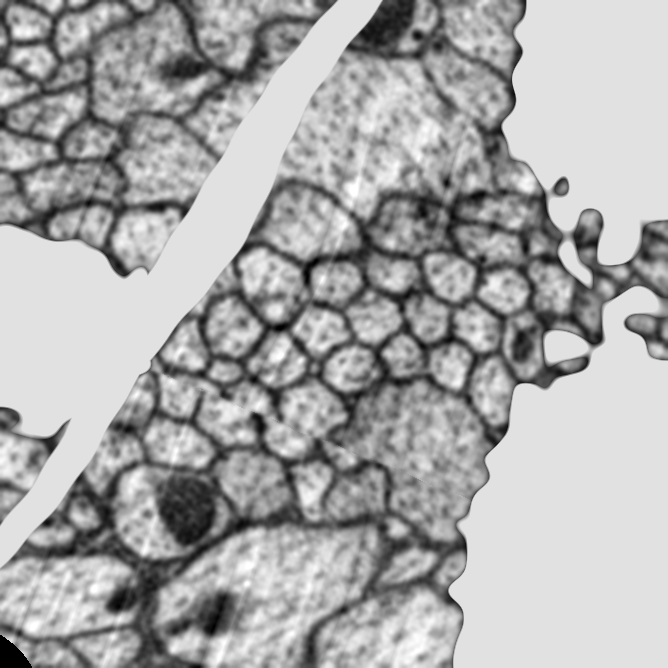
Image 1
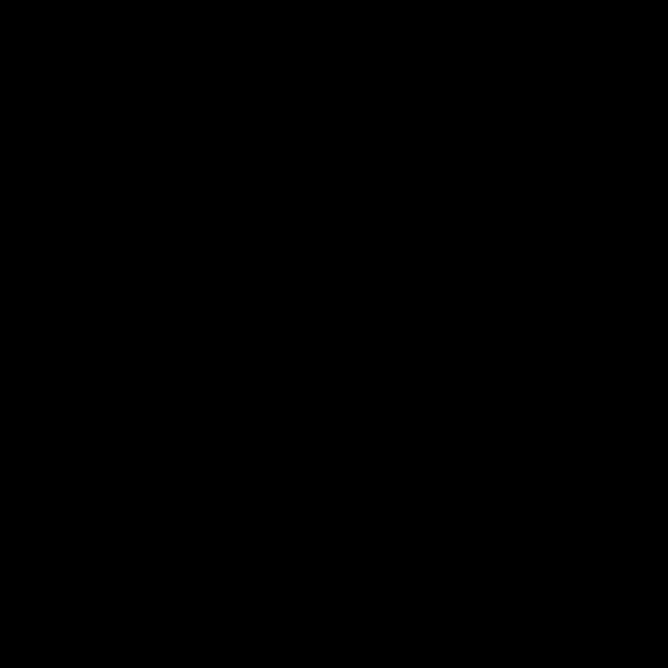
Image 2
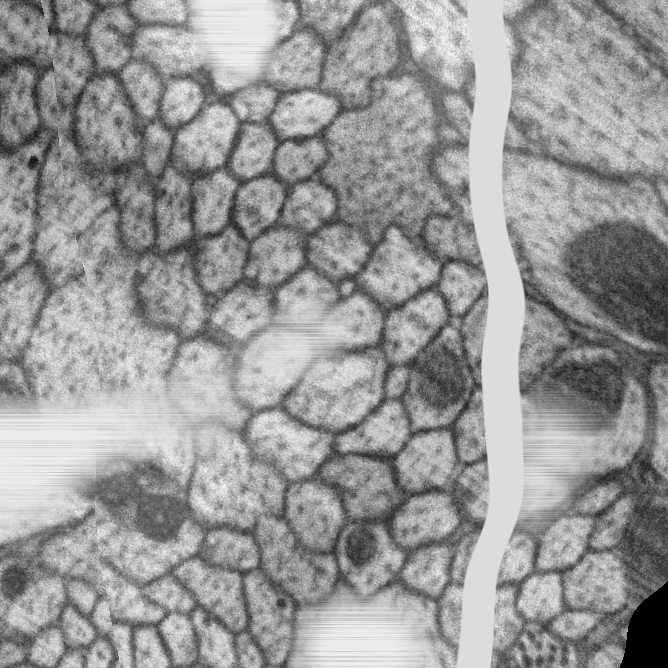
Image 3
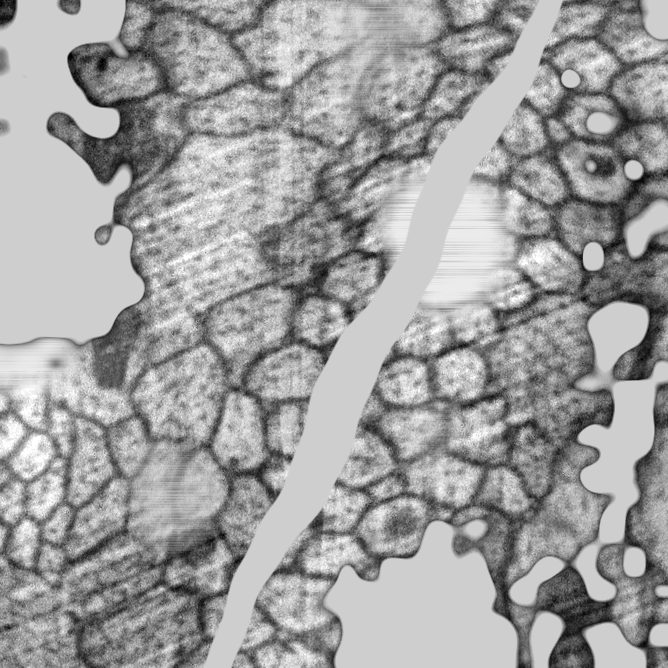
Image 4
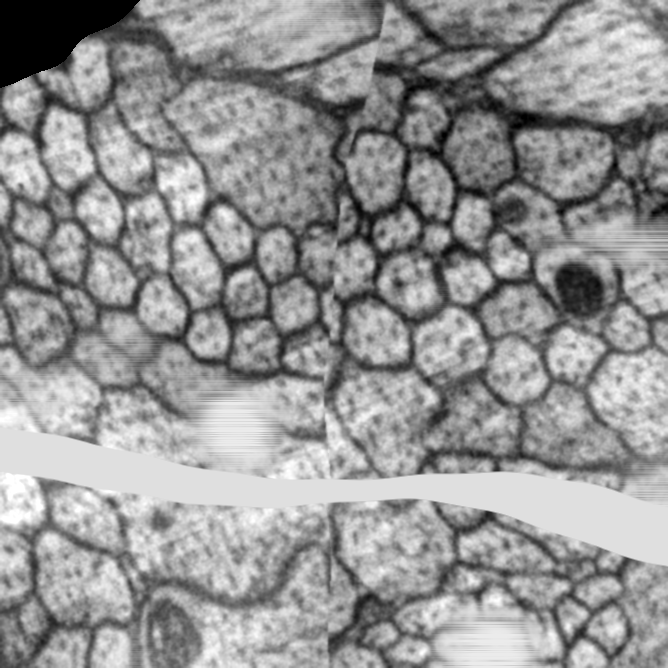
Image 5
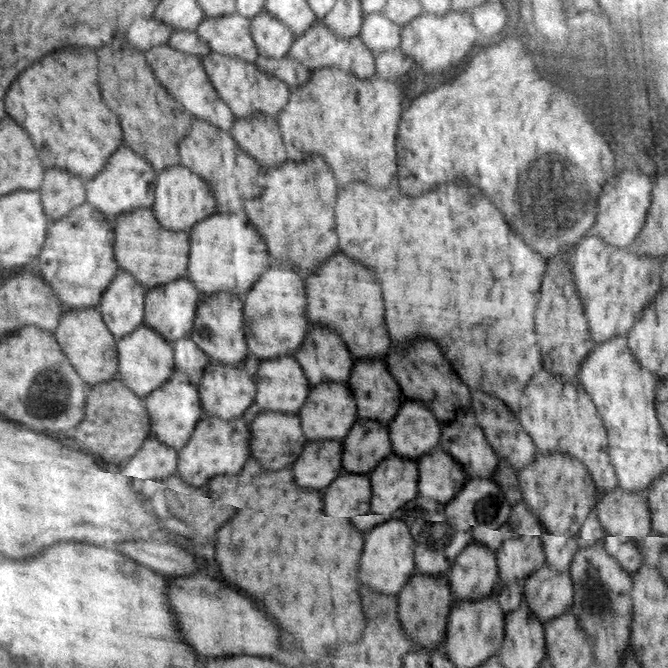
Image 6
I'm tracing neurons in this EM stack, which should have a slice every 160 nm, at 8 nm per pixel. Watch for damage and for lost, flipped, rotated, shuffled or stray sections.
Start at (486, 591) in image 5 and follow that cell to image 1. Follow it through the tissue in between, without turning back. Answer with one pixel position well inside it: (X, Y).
(38, 59)

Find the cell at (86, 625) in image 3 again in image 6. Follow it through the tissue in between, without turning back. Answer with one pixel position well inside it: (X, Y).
(378, 32)

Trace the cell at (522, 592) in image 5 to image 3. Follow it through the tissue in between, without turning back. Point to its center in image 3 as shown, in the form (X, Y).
(216, 650)

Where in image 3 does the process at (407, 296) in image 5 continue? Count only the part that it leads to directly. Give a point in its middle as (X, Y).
(341, 385)

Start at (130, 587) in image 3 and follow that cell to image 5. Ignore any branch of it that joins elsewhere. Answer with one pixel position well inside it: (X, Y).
(417, 616)

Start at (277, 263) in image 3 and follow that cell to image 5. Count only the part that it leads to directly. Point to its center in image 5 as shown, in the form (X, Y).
(291, 305)

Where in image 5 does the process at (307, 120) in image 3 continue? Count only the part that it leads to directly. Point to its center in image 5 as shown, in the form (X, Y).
(178, 177)

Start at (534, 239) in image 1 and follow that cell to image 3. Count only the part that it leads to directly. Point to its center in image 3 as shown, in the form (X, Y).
(158, 136)

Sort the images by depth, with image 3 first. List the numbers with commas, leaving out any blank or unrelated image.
3, 4, 1, 6, 5

